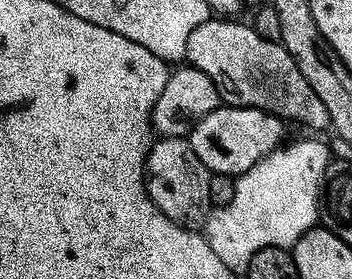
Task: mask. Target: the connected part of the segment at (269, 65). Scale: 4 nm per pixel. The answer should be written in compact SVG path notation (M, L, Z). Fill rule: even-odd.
M210 17L209 20L203 25L199 25L191 33L191 37L187 37L187 49L185 50L185 59L188 66L199 69L203 73L207 73L207 77L211 77L211 81L217 86L217 92L221 94L222 100L226 104L234 107L257 107L259 110L271 112L274 115L280 116L285 121L294 119L297 123L302 123L305 127L310 127L310 132L321 133L324 127L330 126L329 114L327 113L327 105L323 105L323 101L319 101L319 97L315 93L315 89L311 89L311 85L307 85L307 77L303 77L303 73L299 73L299 65L295 65L295 61L291 57L291 53L287 53L285 46L280 41L268 40L265 37L261 37L256 29L248 22L237 23L241 21L234 21L229 17Z

